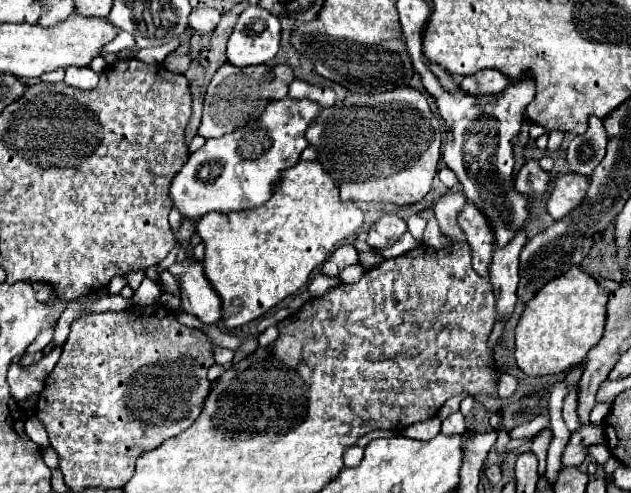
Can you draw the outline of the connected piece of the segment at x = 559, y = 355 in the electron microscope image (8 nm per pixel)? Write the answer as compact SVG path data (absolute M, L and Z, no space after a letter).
M579 267L549 281L525 307L515 329L515 361L527 375L559 375L579 365L605 331L607 299L599 283Z

